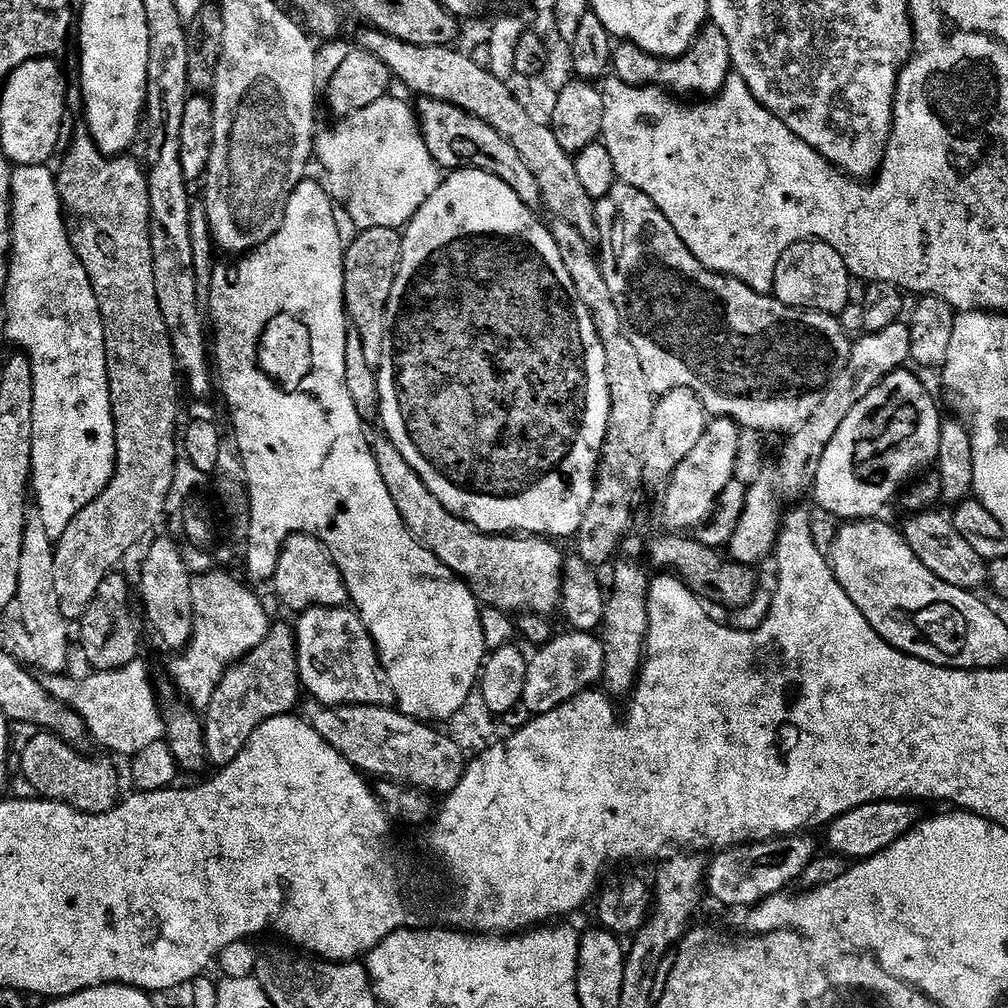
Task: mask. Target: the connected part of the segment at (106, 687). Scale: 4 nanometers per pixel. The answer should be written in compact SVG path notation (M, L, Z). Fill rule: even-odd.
M137 658L121 668L109 672L89 671L89 676L73 694L70 707L84 719L89 737L102 747L127 758L136 757L151 743L163 741L166 736L166 716L160 713L156 692L152 689L152 676Z

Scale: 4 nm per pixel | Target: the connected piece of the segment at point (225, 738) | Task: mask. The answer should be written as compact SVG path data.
M291 623L276 624L269 627L266 638L254 646L245 656L236 661L229 668L227 674L218 682L214 692L214 698L210 700L206 709L206 719L204 720L204 741L208 747L208 764L213 769L225 768L250 742L250 734L262 726L262 722L270 722L270 718L287 716L293 711L292 708L302 697L302 685L300 682L300 670L298 668L298 650L296 649L296 630Z

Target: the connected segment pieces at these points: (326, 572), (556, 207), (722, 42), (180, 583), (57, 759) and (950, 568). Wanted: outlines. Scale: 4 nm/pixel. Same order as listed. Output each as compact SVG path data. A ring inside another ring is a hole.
M289 536L280 551L274 585L280 600L296 614L307 608L343 608L349 603L348 587L328 552L328 547L317 536Z
M364 26L359 30L361 32L354 39L355 47L386 62L393 77L399 83L401 80L410 91L417 92L417 97L450 102L494 126L494 130L498 130L498 134L502 134L502 138L506 138L510 146L522 154L522 160L526 166L530 166L534 178L538 178L544 208L552 211L551 215L555 219L570 222L570 226L574 226L582 238L590 242L597 239L596 201L590 194L586 194L582 181L578 179L574 156L562 149L551 127L535 123L526 114L526 110L522 110L506 84L496 78L481 61L480 65L466 53L455 52L457 49L452 46L414 46L410 42L402 42L402 38L380 32L377 28Z
M709 23L704 31L696 38L696 43L684 56L675 58L661 58L652 56L646 50L642 50L638 46L627 42L620 42L612 49L611 71L619 80L626 82L630 86L638 86L639 88L657 87L663 88L673 94L684 94L680 92L697 92L700 98L715 98L720 95L720 91L724 88L724 83L728 81L728 77L733 75L732 59L730 58L730 42L726 42L726 34L722 34L722 30L718 30L718 26Z
M164 536L159 540L159 538L153 539L152 545L150 546L150 554L147 555L147 559L145 562L145 565L142 566L142 570L140 574L138 575L138 581L140 581L140 592L138 588L138 596L140 599L140 596L142 599L144 599L144 612L143 615L146 617L148 615L148 620L150 623L152 623L152 628L154 631L157 632L158 635L161 636L162 639L164 639L164 644L168 648L176 648L175 650L184 650L187 649L195 631L196 631L196 611L194 610L194 602L192 601L192 577L193 573L189 571L189 568L186 564L186 562L183 560L183 554L181 552L181 545L176 545L174 541L171 540L170 537Z
M41 731L24 748L20 756L20 768L28 775L28 784L37 797L69 804L80 812L102 814L115 808L121 799L120 776L108 760L95 760L83 756L79 747L72 747L49 731Z
M927 510L909 515L909 520L902 524L902 531L910 550L914 550L922 566L926 566L930 574L942 578L942 582L946 582L949 589L980 590L982 586L984 588L989 583L989 561L979 557L977 551L962 538L955 529L951 515L943 516L942 513L934 511Z

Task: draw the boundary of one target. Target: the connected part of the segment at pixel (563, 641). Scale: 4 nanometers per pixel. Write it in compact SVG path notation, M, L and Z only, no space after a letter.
M568 630L565 636L553 635L552 640L531 653L526 670L523 707L541 716L560 708L580 692L587 692L601 683L604 674L604 642L591 632Z

